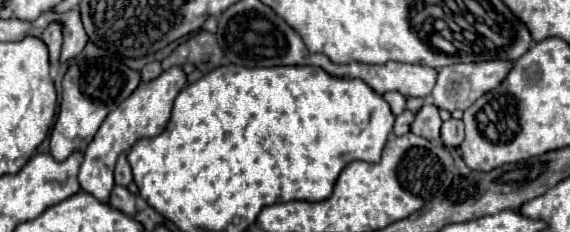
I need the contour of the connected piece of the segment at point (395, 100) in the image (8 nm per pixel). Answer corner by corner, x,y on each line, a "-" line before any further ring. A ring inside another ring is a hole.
388,91
388,93
384,93
382,97
388,101
388,105
392,107
392,113
394,113
394,115
400,115
400,113
406,109
406,97
404,97
402,93
398,93
398,91

